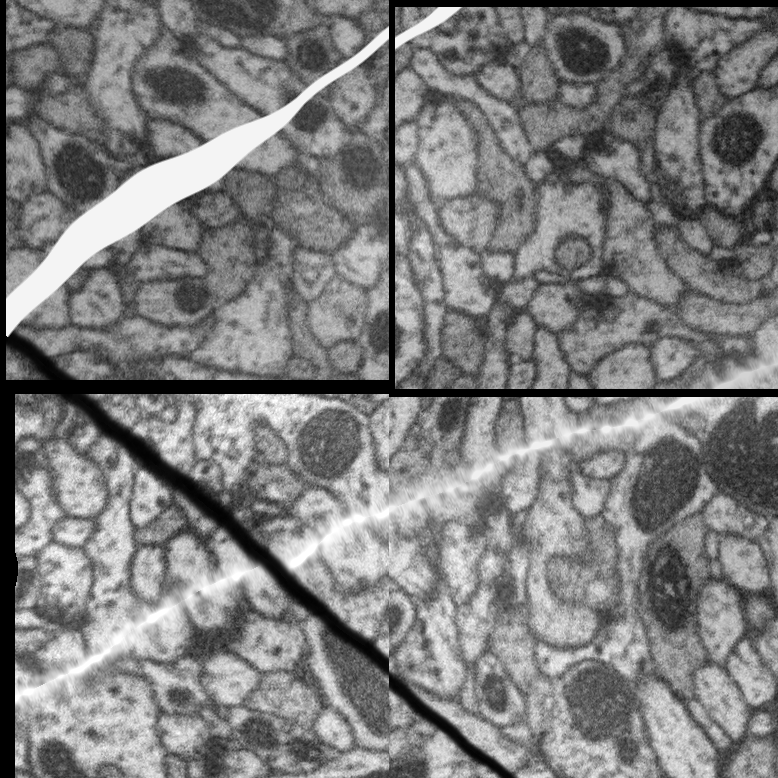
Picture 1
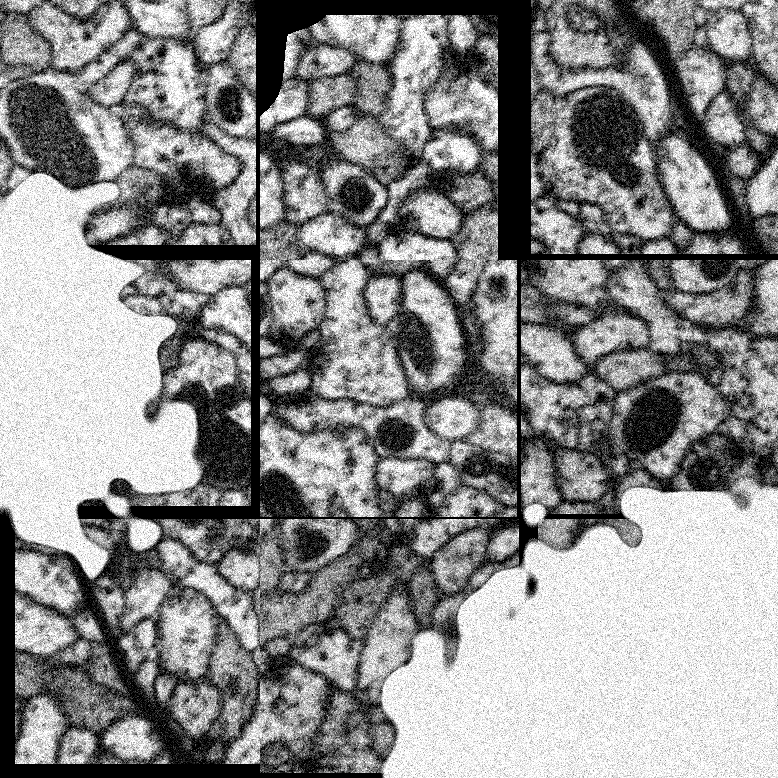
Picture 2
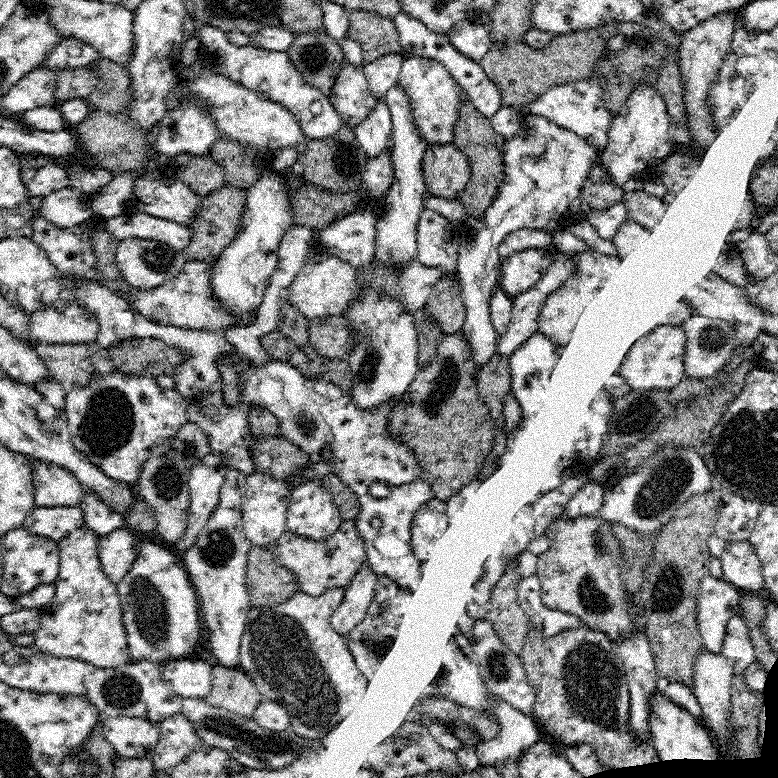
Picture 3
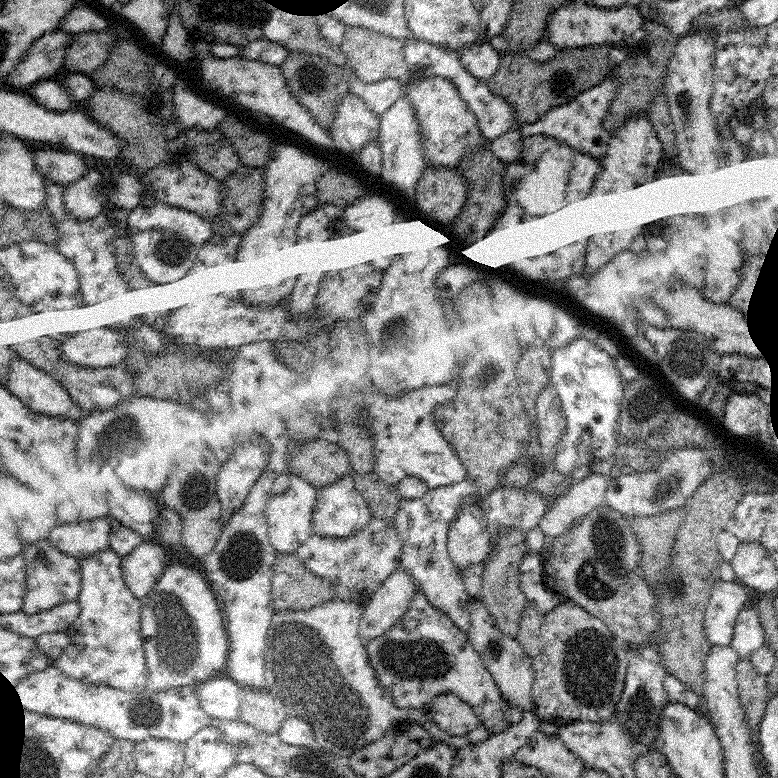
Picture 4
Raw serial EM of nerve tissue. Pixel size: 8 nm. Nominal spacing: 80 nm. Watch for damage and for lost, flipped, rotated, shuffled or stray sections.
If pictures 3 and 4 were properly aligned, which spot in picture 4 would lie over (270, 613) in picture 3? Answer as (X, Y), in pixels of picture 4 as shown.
(296, 623)

